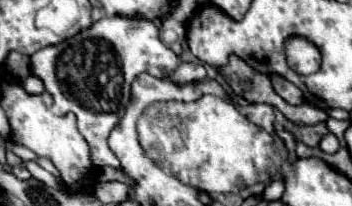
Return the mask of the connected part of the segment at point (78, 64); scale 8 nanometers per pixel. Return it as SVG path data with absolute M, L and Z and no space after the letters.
M103 17L89 29L77 35L39 49L29 57L31 73L43 81L45 91L53 97L53 103L61 113L75 113L77 129L85 137L91 161L95 167L111 165L121 171L121 163L107 145L111 129L125 115L131 97L131 83L139 73L153 77L169 77L181 59L161 43L159 29L153 21L127 19L127 17Z

